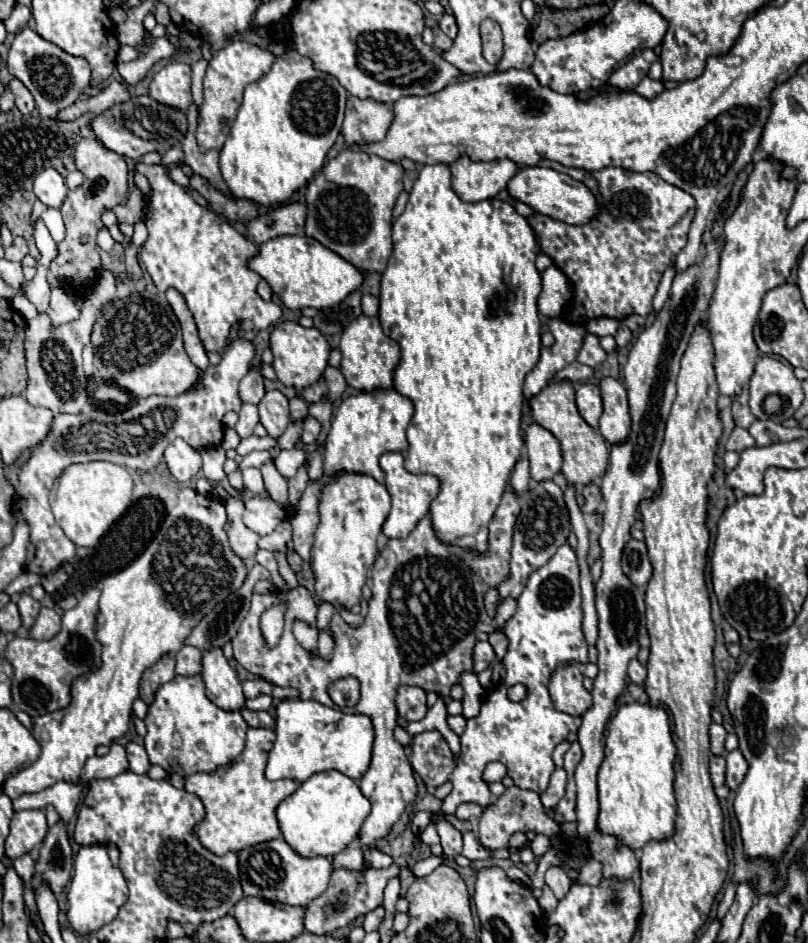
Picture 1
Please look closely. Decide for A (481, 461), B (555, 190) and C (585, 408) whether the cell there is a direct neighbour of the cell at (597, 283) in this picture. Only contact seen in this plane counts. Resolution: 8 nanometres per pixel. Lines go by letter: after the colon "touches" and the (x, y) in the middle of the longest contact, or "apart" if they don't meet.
A: touches (533, 234)
B: touches (580, 182)
C: apart

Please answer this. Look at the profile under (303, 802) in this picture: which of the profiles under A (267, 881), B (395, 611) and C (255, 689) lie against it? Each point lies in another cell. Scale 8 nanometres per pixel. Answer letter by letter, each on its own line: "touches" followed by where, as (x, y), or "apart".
A: touches (300, 854)
B: touches (370, 806)
C: apart

